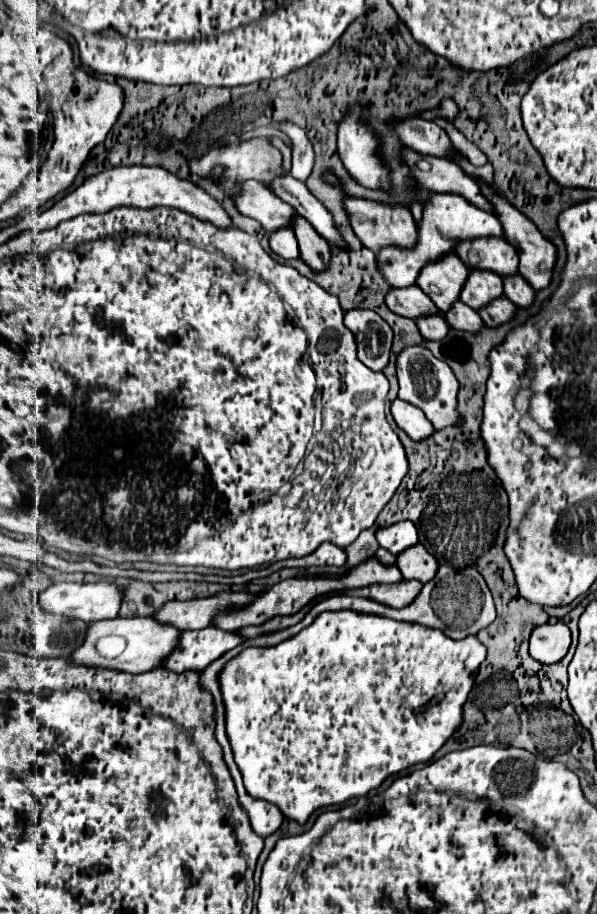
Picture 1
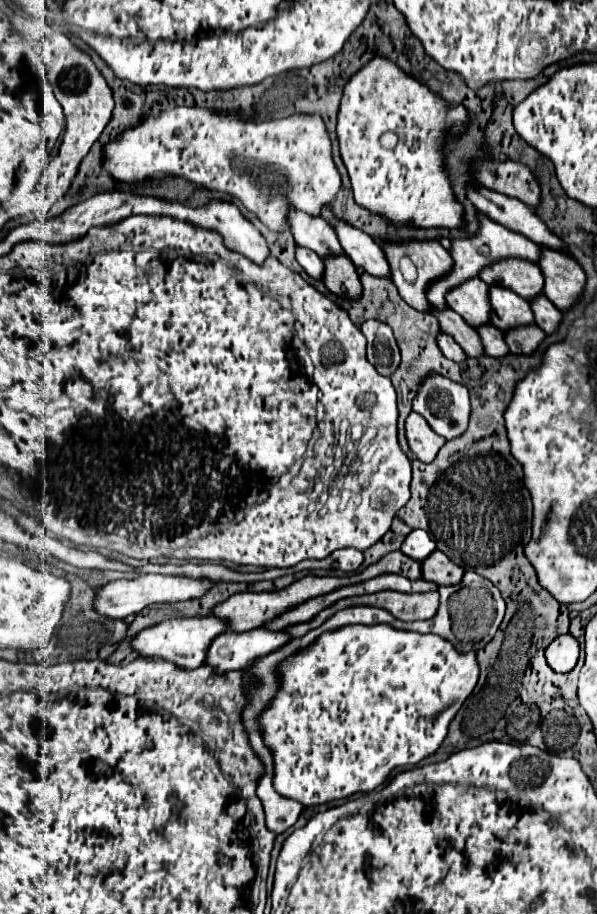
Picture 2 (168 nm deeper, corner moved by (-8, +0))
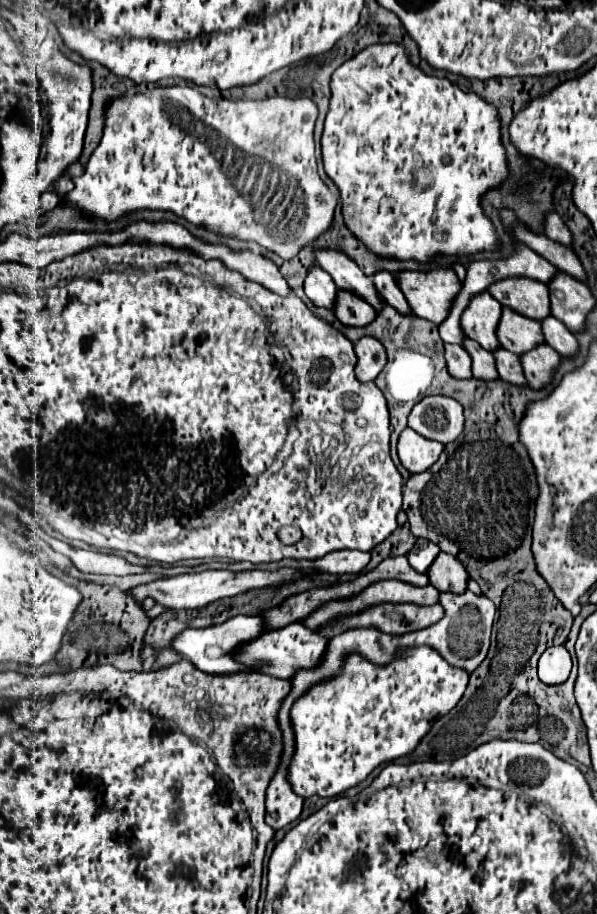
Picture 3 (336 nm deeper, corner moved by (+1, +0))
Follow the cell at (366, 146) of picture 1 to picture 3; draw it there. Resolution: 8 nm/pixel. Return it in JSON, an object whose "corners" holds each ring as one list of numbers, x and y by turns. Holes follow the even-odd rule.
{"corners":[[373,44,361,50,357,56,341,64,333,72,331,80,331,104,325,118,325,130,321,136,321,148,323,148,323,164,329,178,337,184,341,192,341,204,343,204,343,218,347,228,369,246,371,252,379,256,393,256,399,260,415,258,419,262,427,262,433,258,433,254,475,254,479,250,493,250,497,244,495,228,491,222,483,216,483,210,479,208,479,198,489,188,499,186,501,180,507,176,507,158,505,150,501,146,501,134,499,134,499,118,491,104,487,104,483,98,475,94,459,92,457,86,453,86,447,78,435,78,423,74,419,68,411,66,405,54,405,48,399,44]]}

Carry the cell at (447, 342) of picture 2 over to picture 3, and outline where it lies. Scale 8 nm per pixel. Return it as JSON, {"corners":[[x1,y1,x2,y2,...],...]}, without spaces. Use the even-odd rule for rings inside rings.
{"corners":[[445,344,445,360,449,374,455,378,471,378,471,358,459,344]]}

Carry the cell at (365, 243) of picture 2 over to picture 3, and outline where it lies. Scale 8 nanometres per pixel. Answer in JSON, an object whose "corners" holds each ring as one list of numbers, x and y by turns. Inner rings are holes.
{"corners":[[377,270,373,274,373,284,375,284,377,292,385,298,385,302,389,302,401,314,409,314,411,312,409,306,407,306,407,302,405,302,405,298,403,298,403,294,401,294,401,290,399,290,399,286,395,284,395,278,393,278,391,272]]}

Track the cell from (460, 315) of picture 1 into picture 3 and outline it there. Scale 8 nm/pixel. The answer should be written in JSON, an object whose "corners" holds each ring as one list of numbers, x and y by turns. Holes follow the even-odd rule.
{"corners":[[497,348,493,352,493,356,495,356,497,372,503,380,507,380,511,384,527,384,527,380,523,376,523,368,519,364,519,356,515,356,513,352,507,352,505,348]]}

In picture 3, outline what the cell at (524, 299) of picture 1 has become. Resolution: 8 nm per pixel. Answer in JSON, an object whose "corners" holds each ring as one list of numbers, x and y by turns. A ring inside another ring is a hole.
{"corners":[[547,316,547,320,541,320,541,330,545,336,545,342,555,348,563,356,573,356,579,350,579,344,575,336,567,330,563,322,559,322,553,316]]}

